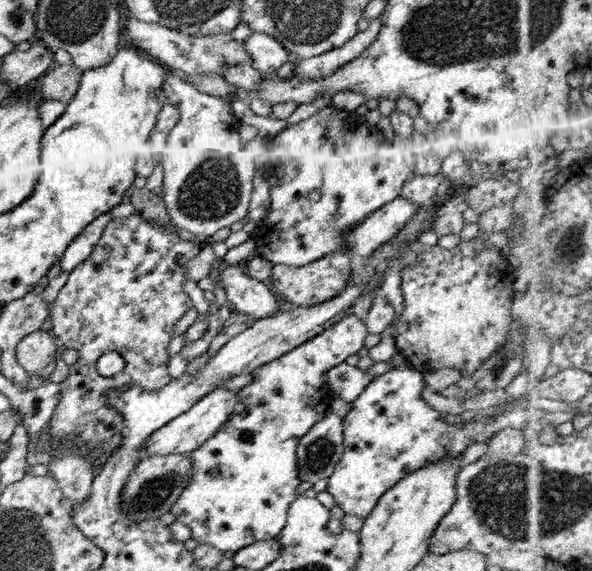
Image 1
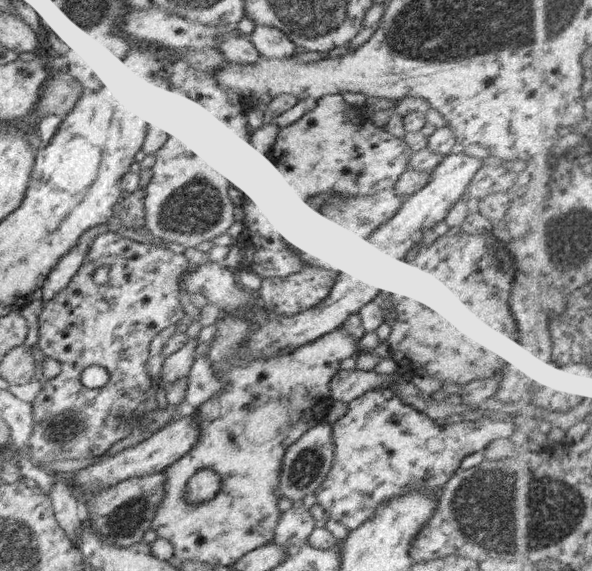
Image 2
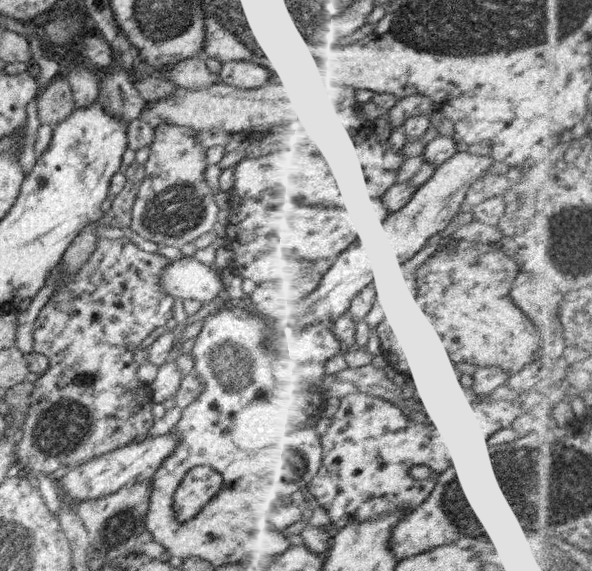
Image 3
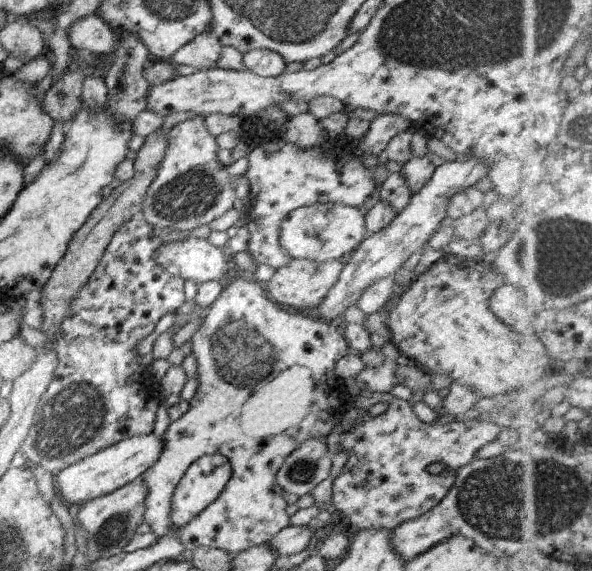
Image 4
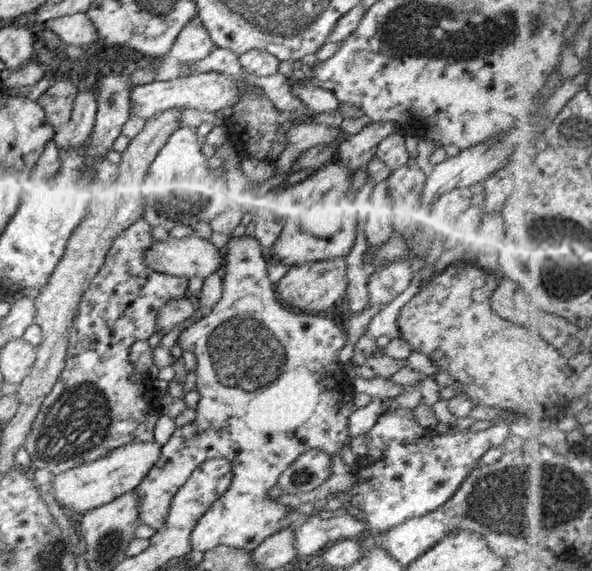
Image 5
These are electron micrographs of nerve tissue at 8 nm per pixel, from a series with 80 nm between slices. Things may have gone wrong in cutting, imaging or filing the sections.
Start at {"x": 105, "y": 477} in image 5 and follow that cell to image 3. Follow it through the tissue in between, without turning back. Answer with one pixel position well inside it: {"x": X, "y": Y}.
{"x": 137, "y": 463}

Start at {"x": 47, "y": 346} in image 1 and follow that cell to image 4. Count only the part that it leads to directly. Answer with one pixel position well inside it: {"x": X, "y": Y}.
{"x": 11, "y": 360}

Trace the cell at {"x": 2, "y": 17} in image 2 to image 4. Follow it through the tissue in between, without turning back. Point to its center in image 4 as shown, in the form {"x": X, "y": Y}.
{"x": 18, "y": 37}

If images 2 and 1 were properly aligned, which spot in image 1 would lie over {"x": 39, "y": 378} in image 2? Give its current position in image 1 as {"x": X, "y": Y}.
{"x": 52, "y": 365}

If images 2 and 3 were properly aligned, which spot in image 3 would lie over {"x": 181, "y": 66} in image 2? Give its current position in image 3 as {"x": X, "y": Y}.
{"x": 153, "y": 97}

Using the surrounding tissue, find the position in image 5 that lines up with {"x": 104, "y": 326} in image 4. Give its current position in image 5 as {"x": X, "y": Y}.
{"x": 110, "y": 327}

